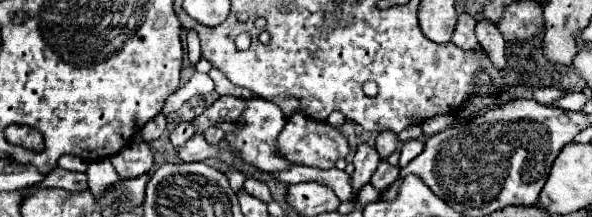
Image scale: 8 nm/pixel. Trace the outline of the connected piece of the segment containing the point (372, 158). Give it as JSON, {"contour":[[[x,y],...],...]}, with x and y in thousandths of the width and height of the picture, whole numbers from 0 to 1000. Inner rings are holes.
{"contour":[[[608,664],[601,691],[601,719],[598,719],[598,774],[601,783],[595,802],[595,857],[598,857],[601,894],[625,829],[625,811],[639,756],[642,756],[642,710],[635,700],[635,682],[625,664]]]}

